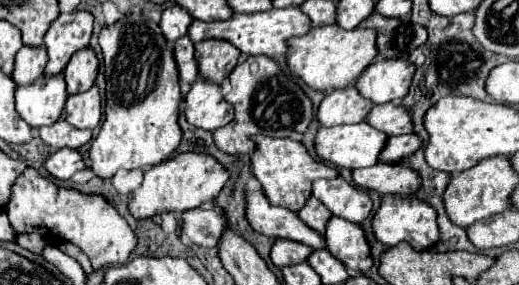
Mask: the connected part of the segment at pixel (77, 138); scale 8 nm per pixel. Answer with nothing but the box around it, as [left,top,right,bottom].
[39,119,91,151]

